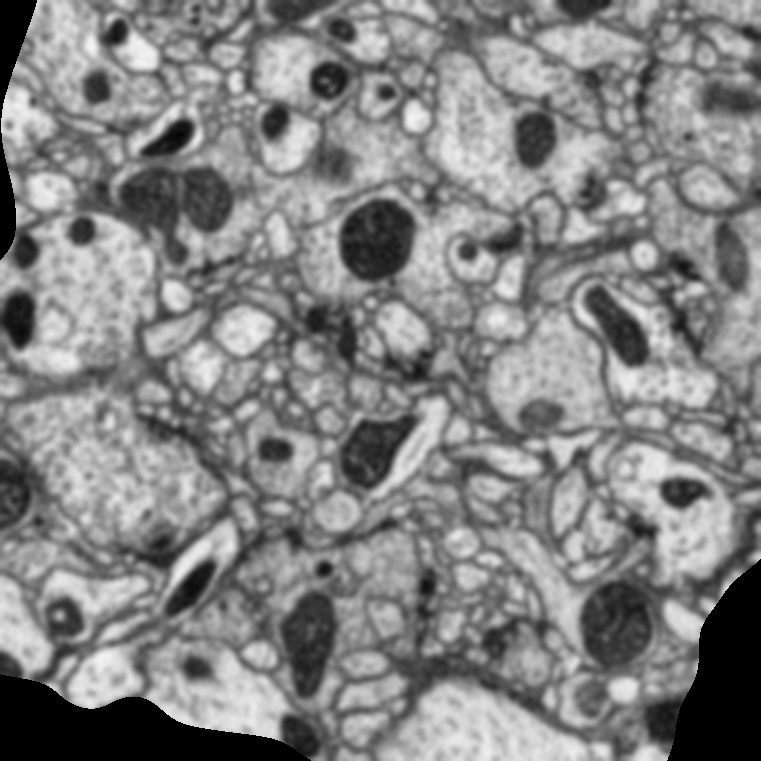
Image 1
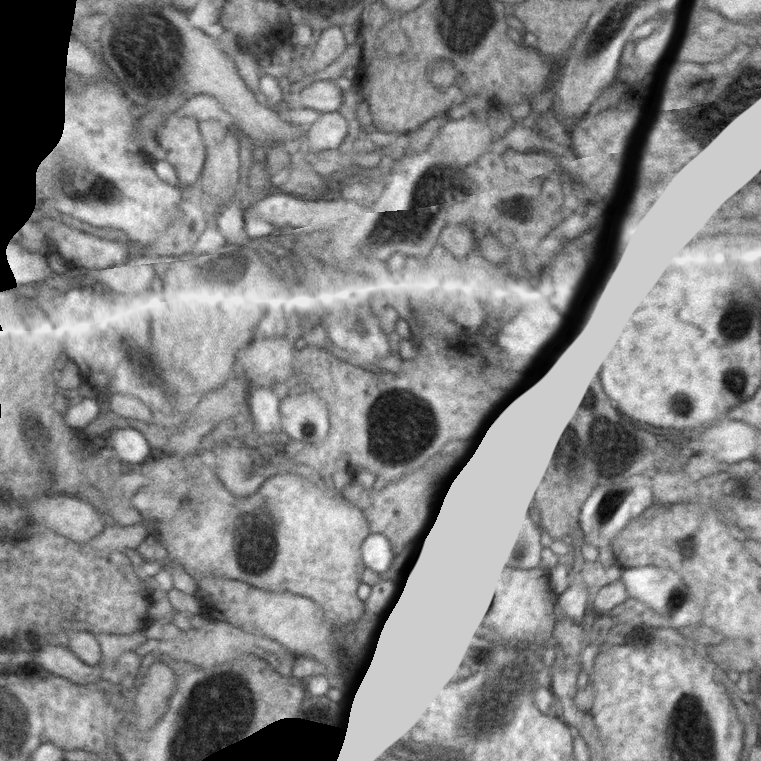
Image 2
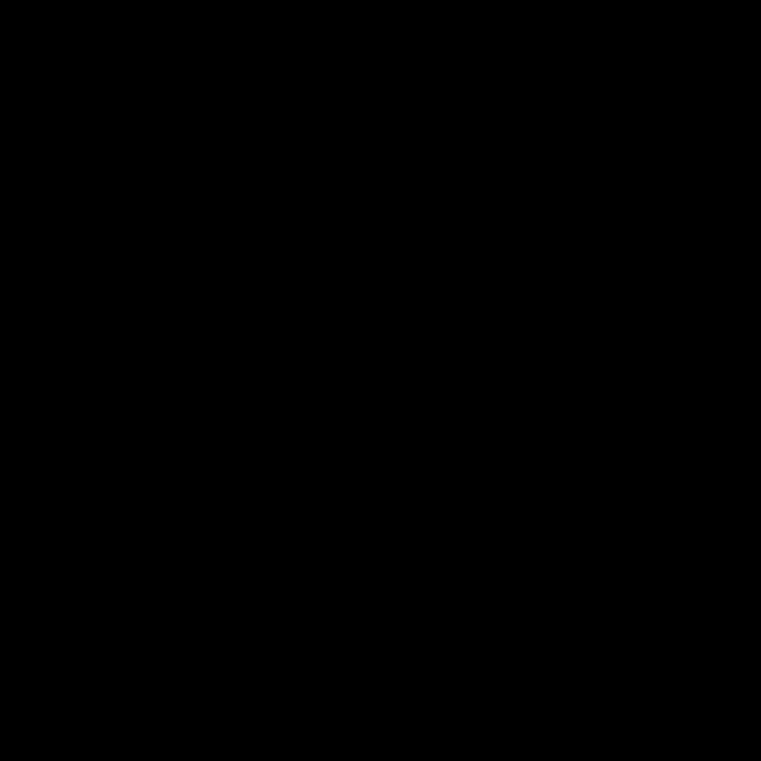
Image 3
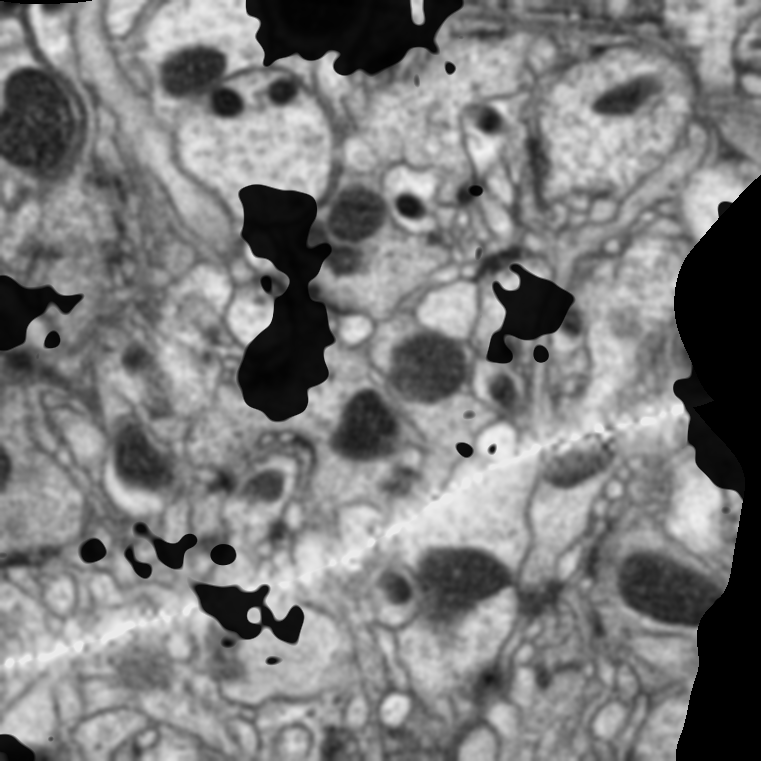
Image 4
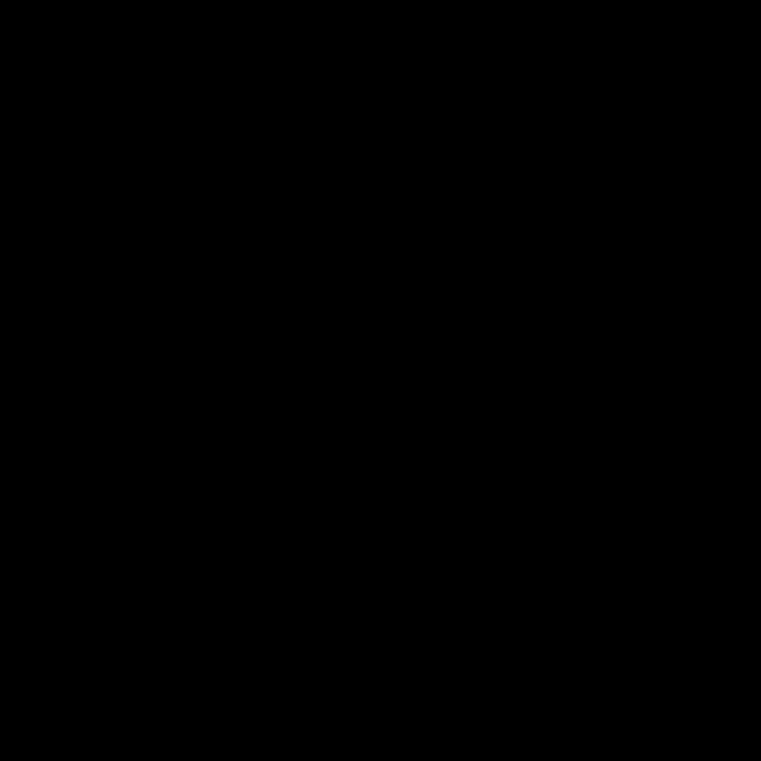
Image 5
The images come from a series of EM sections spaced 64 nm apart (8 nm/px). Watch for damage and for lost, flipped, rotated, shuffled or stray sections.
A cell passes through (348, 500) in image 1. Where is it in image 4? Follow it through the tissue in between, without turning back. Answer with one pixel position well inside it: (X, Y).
(86, 441)

